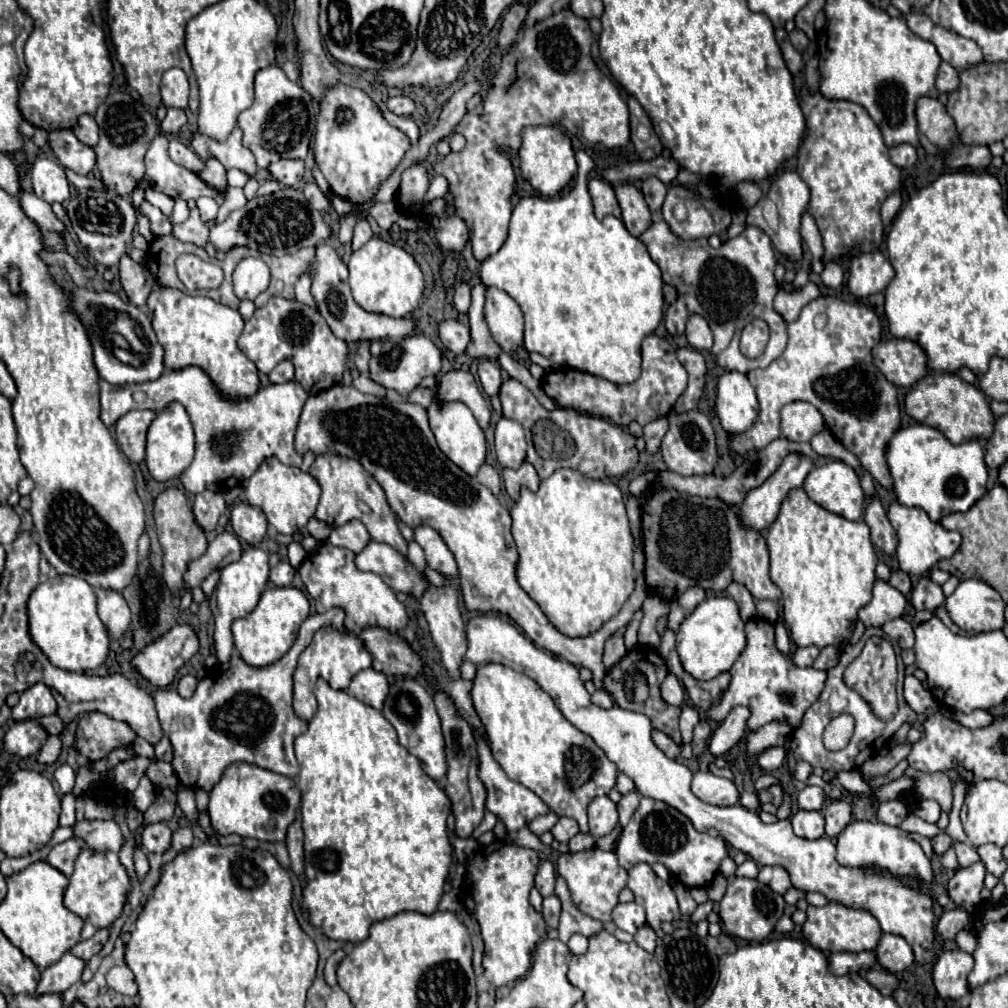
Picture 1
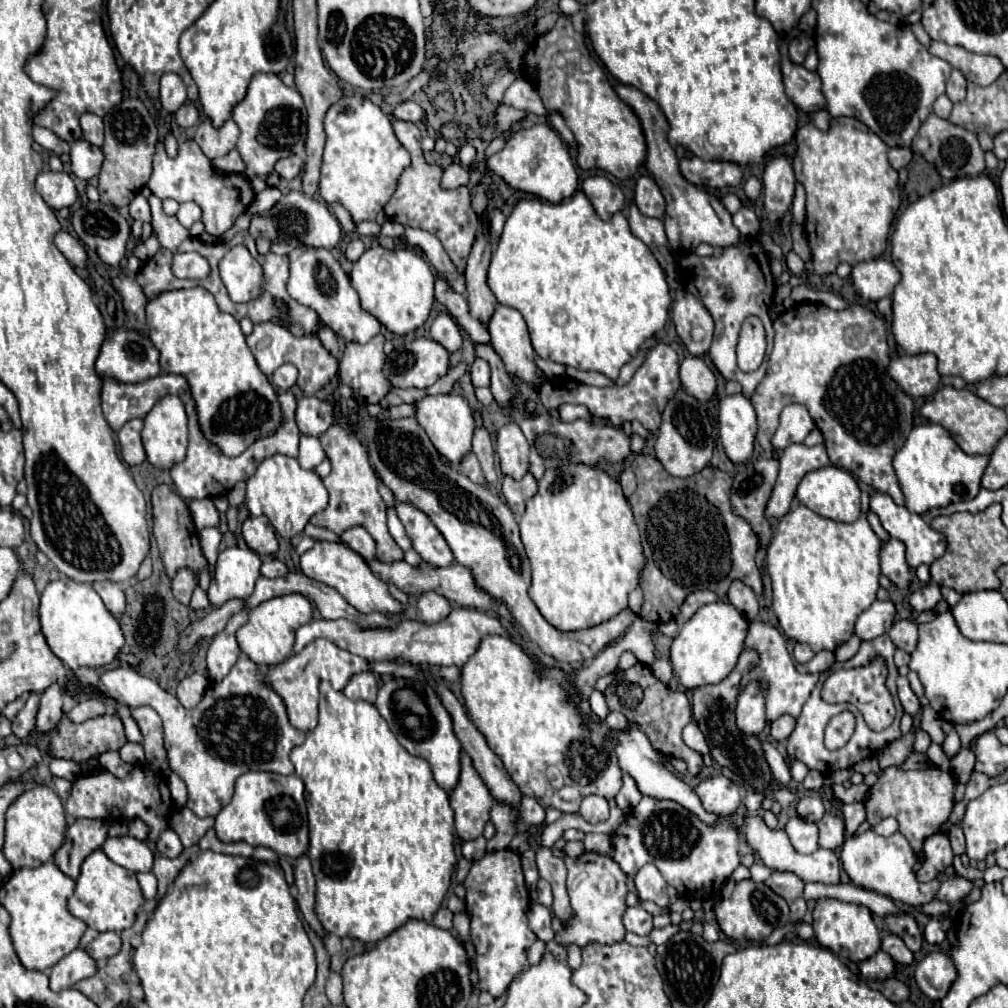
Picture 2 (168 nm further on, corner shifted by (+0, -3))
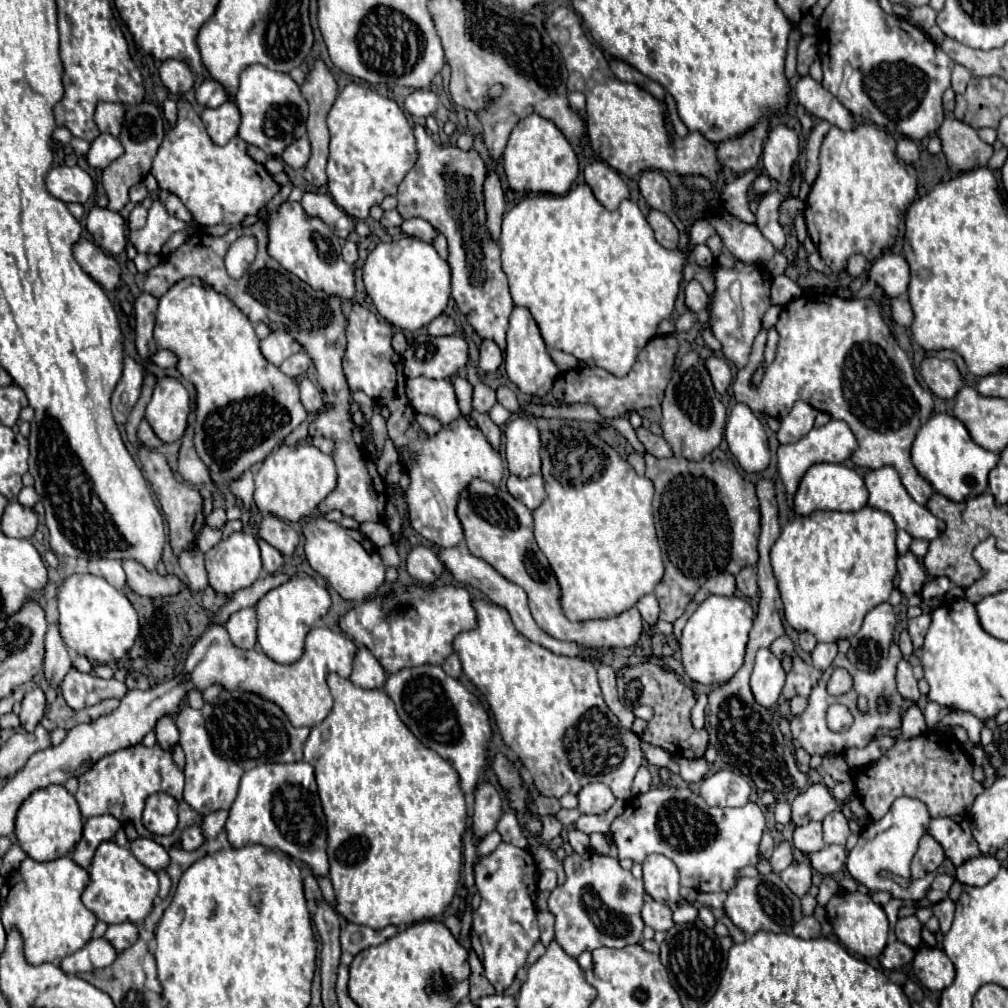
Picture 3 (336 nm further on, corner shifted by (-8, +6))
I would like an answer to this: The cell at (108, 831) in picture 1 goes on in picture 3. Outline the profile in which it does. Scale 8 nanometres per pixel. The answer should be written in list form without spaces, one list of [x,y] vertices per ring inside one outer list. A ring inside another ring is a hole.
[[[152,839],[132,841],[130,851],[136,855],[136,859],[140,859],[140,863],[144,863],[152,871],[160,871],[170,865],[170,855],[166,853],[166,849]]]

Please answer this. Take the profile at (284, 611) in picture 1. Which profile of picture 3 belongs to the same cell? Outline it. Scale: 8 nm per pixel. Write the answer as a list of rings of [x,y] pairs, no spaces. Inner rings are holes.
[[[294,575],[258,601],[258,645],[276,663],[294,663],[304,653],[304,639],[312,625],[330,609],[330,593],[310,575]]]

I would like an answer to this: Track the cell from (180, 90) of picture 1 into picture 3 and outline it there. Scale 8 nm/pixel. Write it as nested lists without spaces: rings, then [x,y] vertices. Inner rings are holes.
[[[168,59],[168,61],[164,61],[160,65],[160,79],[168,87],[170,93],[180,97],[180,95],[184,95],[192,87],[194,73],[190,71],[190,67],[184,61]]]

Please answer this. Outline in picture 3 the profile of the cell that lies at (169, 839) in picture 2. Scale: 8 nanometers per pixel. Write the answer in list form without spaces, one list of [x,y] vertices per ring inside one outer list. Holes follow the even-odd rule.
[[[192,825],[192,827],[186,827],[186,829],[184,829],[182,843],[180,843],[182,849],[194,851],[194,849],[198,849],[202,843],[204,843],[204,833],[202,833],[202,829],[200,829],[198,825]]]

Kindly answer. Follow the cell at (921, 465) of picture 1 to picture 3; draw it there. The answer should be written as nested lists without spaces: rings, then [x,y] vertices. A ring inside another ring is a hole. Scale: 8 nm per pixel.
[[[948,413],[932,415],[918,431],[912,445],[912,463],[924,479],[930,481],[934,491],[950,501],[970,501],[986,491],[988,473],[998,463],[998,453],[976,445],[962,421]]]

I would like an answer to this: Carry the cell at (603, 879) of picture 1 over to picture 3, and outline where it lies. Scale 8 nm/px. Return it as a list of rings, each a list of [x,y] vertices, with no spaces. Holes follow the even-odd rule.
[[[588,851],[586,855],[566,855],[562,859],[566,881],[548,895],[548,911],[554,915],[556,941],[570,955],[578,957],[584,951],[598,947],[622,949],[636,945],[642,939],[644,921],[640,909],[644,905],[644,883],[630,871],[622,869],[618,859]]]

